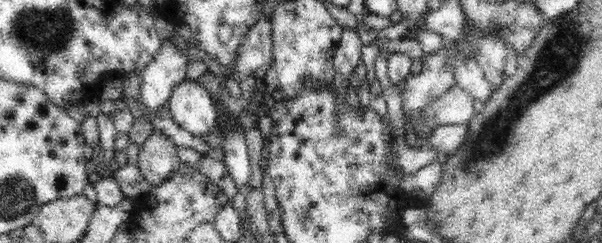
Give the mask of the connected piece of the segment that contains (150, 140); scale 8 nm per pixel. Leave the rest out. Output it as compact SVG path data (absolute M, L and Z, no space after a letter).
M156 129L140 146L137 164L142 177L150 185L164 183L181 166L178 148L168 136Z

